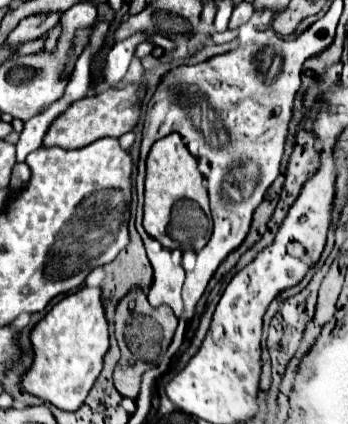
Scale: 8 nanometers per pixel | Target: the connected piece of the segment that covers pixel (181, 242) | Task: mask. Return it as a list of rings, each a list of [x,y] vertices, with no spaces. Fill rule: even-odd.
[[[173,132],[163,140],[155,142],[147,158],[143,228],[151,238],[161,242],[165,248],[183,252],[185,248],[191,248],[195,240],[207,240],[209,226],[211,226],[211,214],[209,214],[205,180],[197,170],[197,160],[189,154],[181,136]],[[199,222],[207,222],[207,230],[201,230]]]

